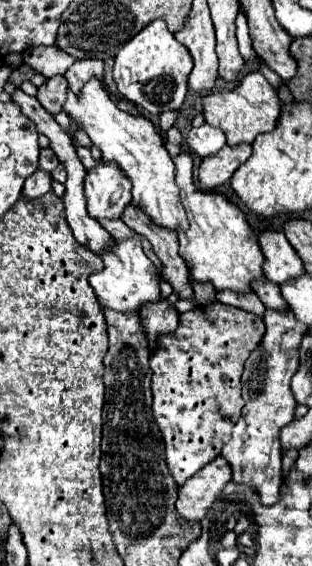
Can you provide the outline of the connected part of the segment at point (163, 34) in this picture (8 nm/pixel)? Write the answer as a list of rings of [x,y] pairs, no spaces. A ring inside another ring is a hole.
[[[156,19],[120,49],[114,63],[114,81],[124,99],[136,103],[144,113],[160,115],[164,111],[176,111],[184,103],[190,71],[192,55],[174,39],[166,23]]]

